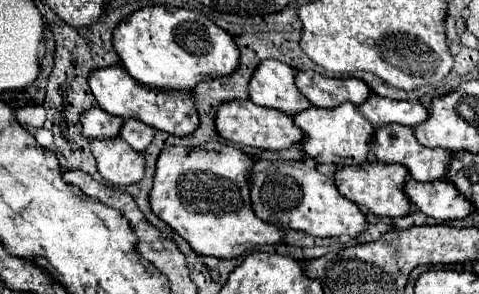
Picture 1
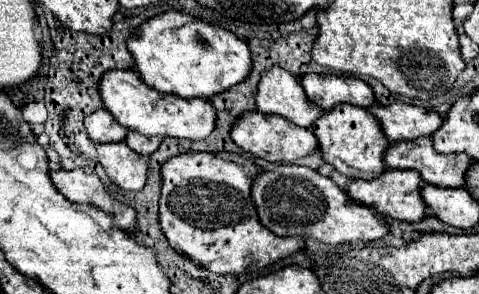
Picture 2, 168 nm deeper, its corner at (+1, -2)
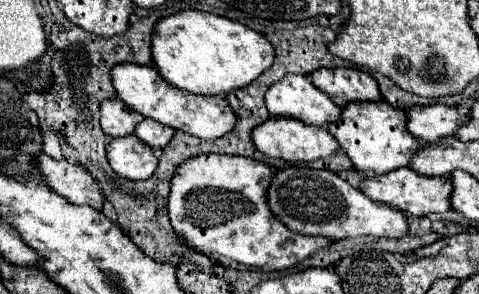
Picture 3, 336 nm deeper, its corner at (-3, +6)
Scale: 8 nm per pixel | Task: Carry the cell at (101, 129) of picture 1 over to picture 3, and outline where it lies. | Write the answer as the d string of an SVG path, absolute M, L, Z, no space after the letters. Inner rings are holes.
M104 100L100 104L100 126L104 134L116 138L116 136L130 136L138 122L144 118L138 112L132 112L128 106L124 106L120 100Z

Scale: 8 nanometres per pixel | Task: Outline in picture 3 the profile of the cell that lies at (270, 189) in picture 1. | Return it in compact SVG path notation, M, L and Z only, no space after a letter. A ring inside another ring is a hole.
M286 166L278 170L268 188L268 206L272 214L296 234L340 240L350 236L402 238L408 232L404 212L370 200L330 170L314 170L308 166Z

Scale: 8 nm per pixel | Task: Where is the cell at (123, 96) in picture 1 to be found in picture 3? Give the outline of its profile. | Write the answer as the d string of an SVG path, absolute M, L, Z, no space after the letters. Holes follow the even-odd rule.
M116 64L110 72L112 86L116 90L116 98L122 100L134 112L140 112L146 118L152 118L160 124L172 126L174 130L182 130L186 134L198 136L202 140L214 140L230 132L236 124L236 116L228 106L224 96L196 96L184 90L170 86L166 80L160 78L152 64Z

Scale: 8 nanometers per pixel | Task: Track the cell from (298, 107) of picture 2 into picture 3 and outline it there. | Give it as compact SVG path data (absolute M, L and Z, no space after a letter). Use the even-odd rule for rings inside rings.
M288 74L284 78L280 78L276 84L272 84L264 96L266 100L266 108L270 112L270 116L274 118L296 118L302 120L304 124L312 124L312 126L326 126L334 120L338 120L342 108L336 106L324 92L320 92L314 84L312 78L306 74Z

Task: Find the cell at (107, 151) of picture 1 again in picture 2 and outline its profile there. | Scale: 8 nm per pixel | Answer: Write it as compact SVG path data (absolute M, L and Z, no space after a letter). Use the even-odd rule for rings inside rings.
M126 142L98 144L100 164L108 178L122 190L140 190L146 184L148 160L128 148Z

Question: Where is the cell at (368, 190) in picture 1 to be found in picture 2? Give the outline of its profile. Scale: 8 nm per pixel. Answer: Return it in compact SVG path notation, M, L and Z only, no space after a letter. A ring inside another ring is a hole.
M386 170L376 180L352 180L346 186L346 192L352 200L374 208L382 216L402 222L420 222L422 218L426 218L428 212L428 206L420 196L420 188L422 188L422 180L416 170Z

